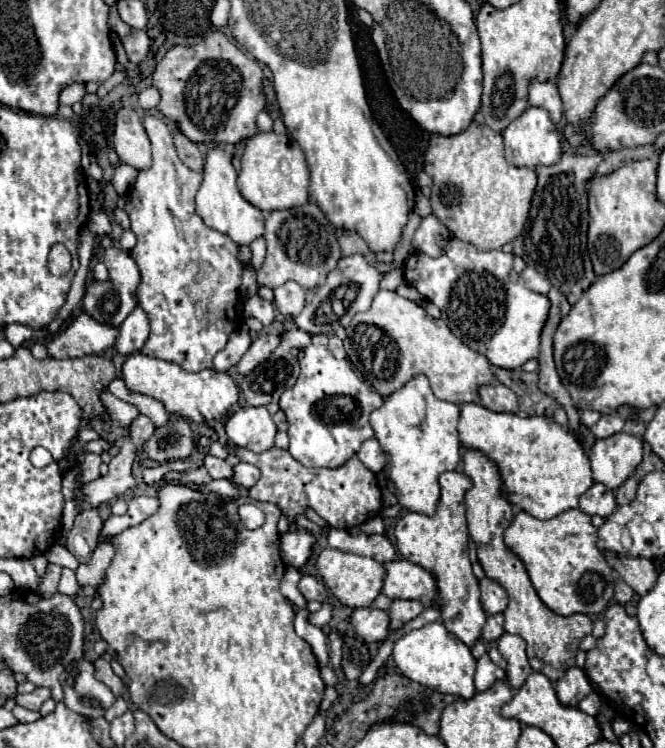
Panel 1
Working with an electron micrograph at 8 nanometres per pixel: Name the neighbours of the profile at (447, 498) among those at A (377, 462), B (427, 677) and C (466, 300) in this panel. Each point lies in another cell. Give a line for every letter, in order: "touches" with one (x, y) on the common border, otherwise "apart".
A: apart
B: touches (454, 635)
C: apart

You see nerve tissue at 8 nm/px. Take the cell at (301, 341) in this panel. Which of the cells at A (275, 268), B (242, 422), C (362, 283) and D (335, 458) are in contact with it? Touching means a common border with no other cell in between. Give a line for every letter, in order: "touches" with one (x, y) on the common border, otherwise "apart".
A: apart
B: touches (255, 406)
C: touches (304, 331)
D: touches (295, 381)

